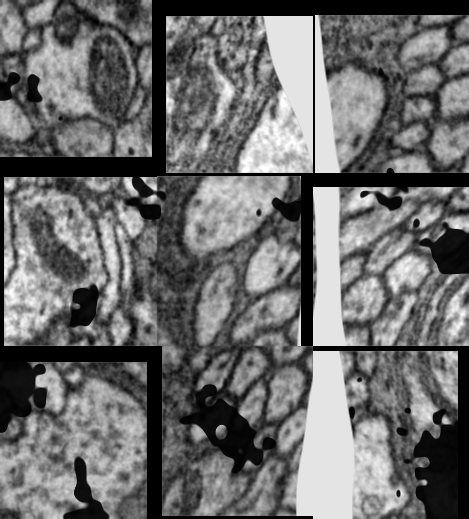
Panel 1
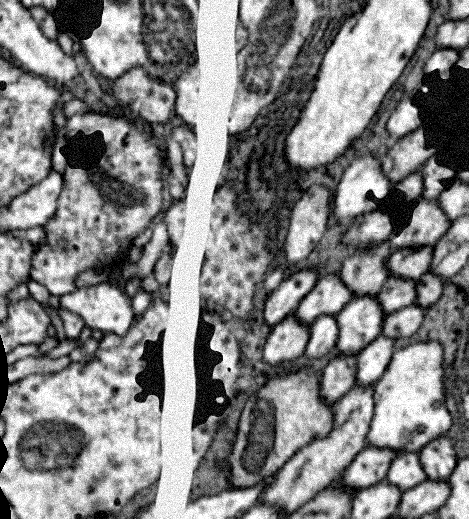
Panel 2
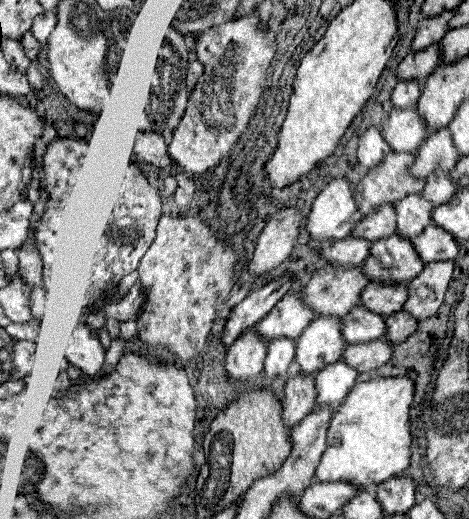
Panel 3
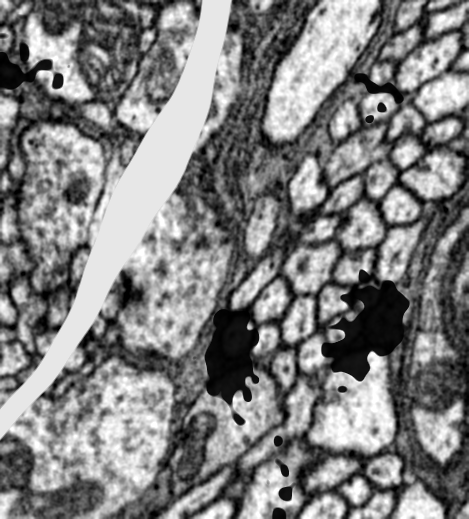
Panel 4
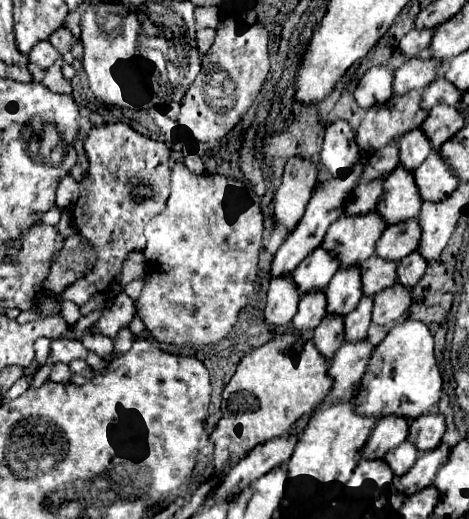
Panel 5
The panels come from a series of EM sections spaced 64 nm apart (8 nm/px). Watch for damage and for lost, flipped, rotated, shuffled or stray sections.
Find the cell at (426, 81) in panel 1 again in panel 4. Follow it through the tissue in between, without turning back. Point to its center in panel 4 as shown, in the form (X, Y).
(411, 9)

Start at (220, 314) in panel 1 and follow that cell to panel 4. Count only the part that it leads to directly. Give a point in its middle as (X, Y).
(261, 229)

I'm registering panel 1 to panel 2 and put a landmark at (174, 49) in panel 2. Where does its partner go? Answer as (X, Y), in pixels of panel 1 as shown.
(117, 105)

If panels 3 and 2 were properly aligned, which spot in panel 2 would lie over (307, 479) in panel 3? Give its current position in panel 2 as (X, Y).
(360, 440)

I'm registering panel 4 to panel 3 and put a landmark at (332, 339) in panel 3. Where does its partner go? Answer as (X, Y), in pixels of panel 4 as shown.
(306, 324)

